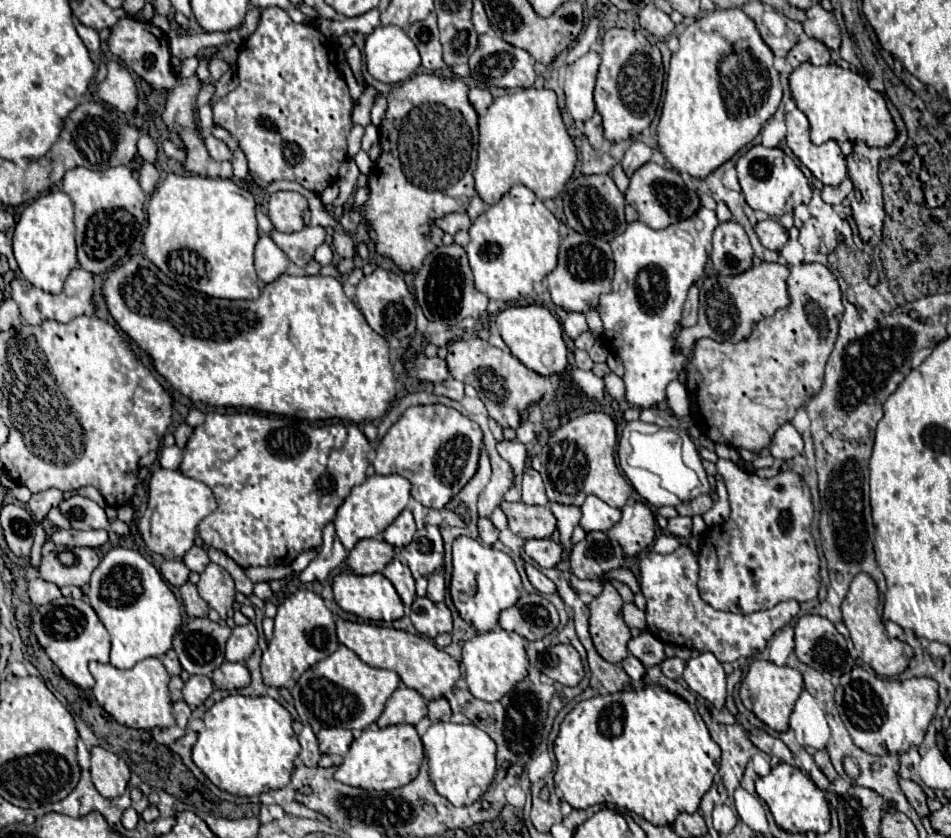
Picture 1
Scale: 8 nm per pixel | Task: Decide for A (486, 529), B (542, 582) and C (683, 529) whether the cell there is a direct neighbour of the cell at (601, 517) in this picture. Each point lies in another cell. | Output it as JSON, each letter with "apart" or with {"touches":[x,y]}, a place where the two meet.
{"A":"apart","B":"apart","C":"apart"}

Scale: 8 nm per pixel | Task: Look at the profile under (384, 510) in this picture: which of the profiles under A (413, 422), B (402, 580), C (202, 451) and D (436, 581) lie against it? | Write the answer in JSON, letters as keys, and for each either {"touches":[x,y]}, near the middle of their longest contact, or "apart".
{"A":{"touches":[398,475]},"B":"apart","C":{"touches":[346,497]},"D":"apart"}

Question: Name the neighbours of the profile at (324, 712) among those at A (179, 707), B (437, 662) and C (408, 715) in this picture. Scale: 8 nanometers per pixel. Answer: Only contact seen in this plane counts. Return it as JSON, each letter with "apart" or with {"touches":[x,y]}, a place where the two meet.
{"A":"apart","B":{"touches":[368,663]},"C":{"touches":[386,701]}}

